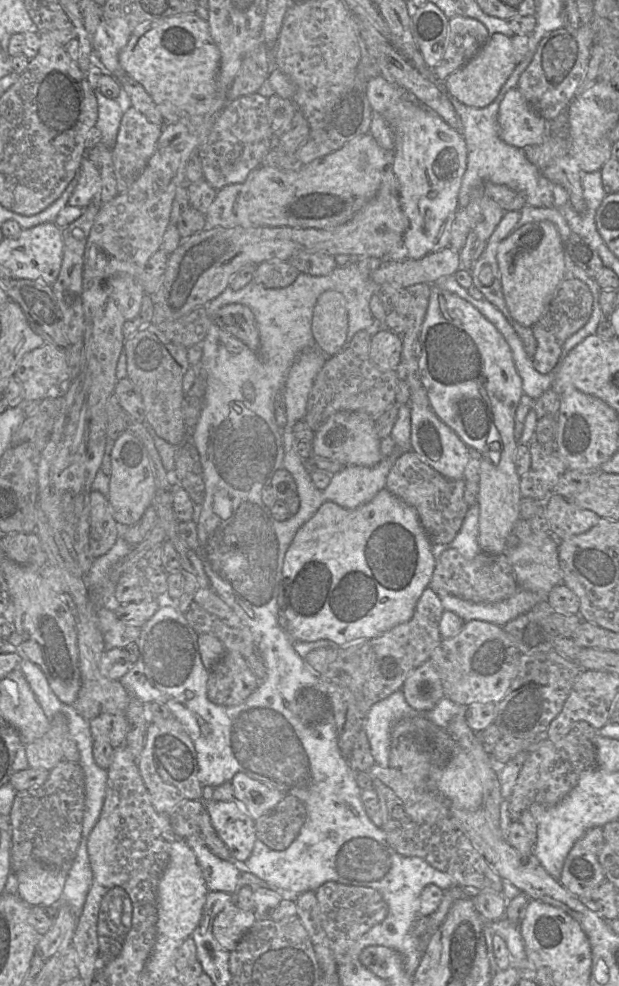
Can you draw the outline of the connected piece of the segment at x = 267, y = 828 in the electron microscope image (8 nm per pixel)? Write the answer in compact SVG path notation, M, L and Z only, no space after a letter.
M284 795L275 808L254 821L257 839L273 851L283 851L297 838L306 819L304 803Z

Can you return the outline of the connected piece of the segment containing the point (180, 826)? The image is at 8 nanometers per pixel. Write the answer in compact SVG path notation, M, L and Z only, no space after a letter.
M204 801L182 802L169 814L169 821L177 838L186 840L196 837L218 858L233 861L229 850L211 824Z

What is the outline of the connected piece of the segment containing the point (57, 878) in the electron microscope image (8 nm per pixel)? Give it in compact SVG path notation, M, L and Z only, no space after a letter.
M44 867L15 873L17 895L30 906L52 906L62 897L66 874Z

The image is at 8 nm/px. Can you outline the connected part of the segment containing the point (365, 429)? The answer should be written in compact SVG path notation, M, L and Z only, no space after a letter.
M345 411L333 414L315 432L311 443L312 456L337 461L344 466L372 467L377 465L383 456L380 452L381 440L376 435L374 424L375 421L364 413Z

